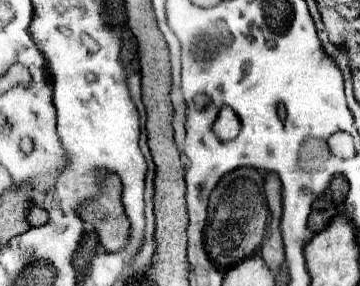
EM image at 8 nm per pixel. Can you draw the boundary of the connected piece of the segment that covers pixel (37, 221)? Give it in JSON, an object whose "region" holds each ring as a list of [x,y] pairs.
{"region":[[[30,206],[28,214],[26,214],[26,220],[28,220],[30,226],[40,226],[40,224],[44,224],[44,222],[48,220],[48,216],[46,216],[46,212],[44,212],[42,208],[38,208],[38,206]]]}

